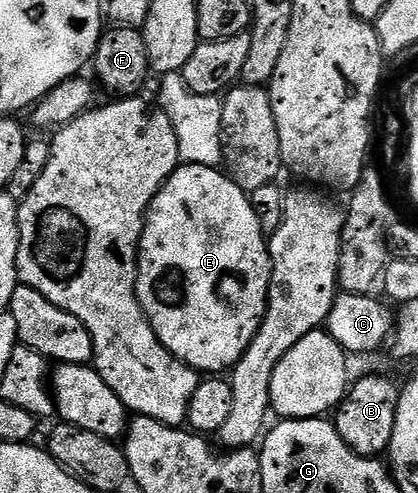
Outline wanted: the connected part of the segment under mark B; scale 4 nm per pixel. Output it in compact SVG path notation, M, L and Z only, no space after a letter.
M362 377L347 388L332 424L356 455L378 459L389 450L392 431L396 431L399 396L400 385L390 377Z

